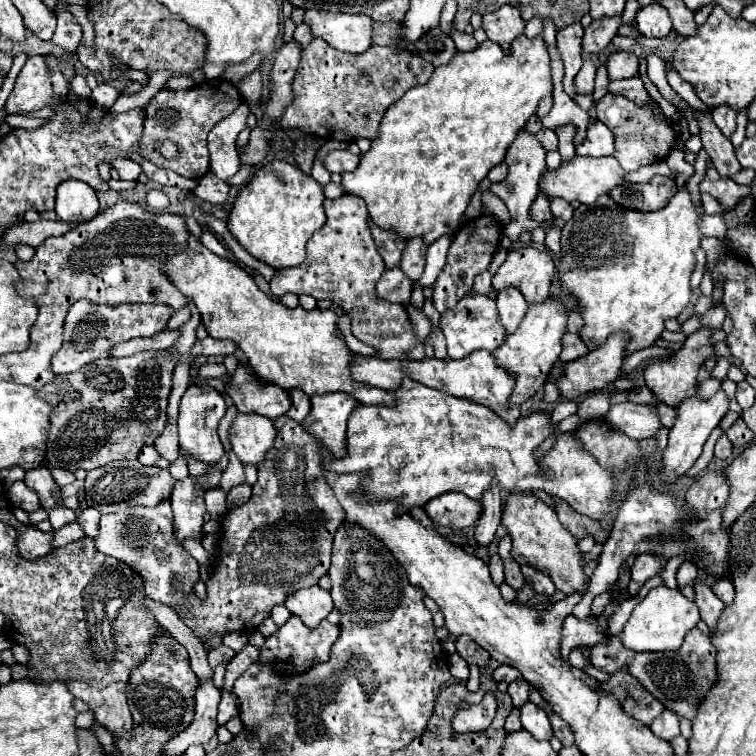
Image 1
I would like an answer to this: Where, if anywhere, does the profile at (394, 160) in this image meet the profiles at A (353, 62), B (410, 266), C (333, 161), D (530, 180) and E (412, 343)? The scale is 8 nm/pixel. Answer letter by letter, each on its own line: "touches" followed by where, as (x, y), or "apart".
A: touches (398, 99)
B: touches (420, 237)
C: touches (353, 169)
D: touches (510, 144)
E: touches (362, 199)

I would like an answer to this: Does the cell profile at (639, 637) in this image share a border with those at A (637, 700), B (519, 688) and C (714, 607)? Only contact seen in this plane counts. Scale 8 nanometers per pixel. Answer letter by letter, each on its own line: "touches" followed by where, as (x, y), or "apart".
A: apart
B: apart
C: touches (697, 608)

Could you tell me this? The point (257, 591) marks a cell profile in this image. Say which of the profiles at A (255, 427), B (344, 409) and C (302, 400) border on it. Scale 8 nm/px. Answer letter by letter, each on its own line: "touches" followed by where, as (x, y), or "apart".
A: touches (272, 446)
B: touches (308, 431)
C: touches (293, 419)

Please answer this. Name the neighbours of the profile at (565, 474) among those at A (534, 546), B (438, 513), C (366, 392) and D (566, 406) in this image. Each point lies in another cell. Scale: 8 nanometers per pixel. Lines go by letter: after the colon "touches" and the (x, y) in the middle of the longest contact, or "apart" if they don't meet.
A: touches (520, 493)
B: touches (452, 491)
C: touches (383, 405)
D: touches (552, 419)

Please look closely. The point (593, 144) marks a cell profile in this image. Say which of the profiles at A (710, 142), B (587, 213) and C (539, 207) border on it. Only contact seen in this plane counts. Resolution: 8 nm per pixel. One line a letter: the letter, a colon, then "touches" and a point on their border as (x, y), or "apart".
A: apart
B: apart
C: apart

